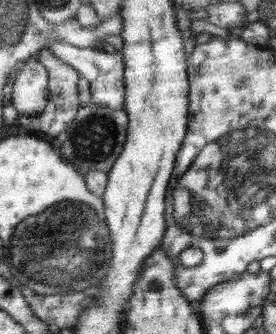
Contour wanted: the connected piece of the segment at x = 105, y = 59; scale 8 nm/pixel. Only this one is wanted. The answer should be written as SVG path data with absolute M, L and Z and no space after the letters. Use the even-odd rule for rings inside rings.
M50 42L46 49L50 49L50 53L56 57L56 59L63 60L67 64L70 64L81 77L85 77L90 82L91 100L96 104L106 105L112 109L122 108L125 98L124 88L124 74L125 63L124 57L120 55L120 52L110 53L102 50L101 47L97 48L78 48L68 44L68 42Z

